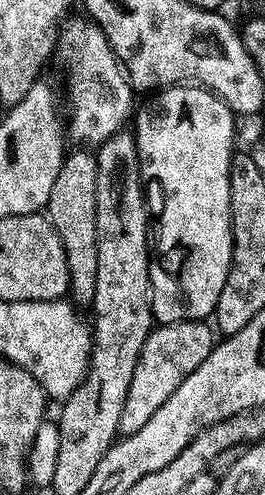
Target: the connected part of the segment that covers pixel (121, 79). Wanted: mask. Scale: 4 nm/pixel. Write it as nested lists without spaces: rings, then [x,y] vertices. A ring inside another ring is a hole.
[[[69,19],[62,24],[56,40],[56,50],[57,57],[59,55],[62,63],[67,66],[67,99],[71,111],[70,115],[69,113],[67,115],[67,131],[70,140],[72,137],[73,140],[79,142],[76,144],[85,147],[98,147],[109,137],[124,130],[130,122],[135,109],[135,104],[133,105],[135,91],[98,24],[87,19],[84,20],[70,21]]]

